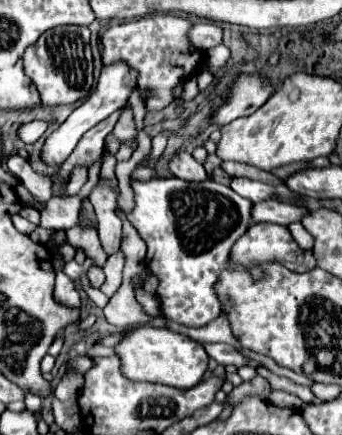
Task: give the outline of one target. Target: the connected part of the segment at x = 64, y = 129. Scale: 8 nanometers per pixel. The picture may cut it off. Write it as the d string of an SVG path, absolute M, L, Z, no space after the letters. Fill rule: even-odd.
M118 63L118 65L106 65L102 67L102 75L100 75L100 81L98 81L98 87L90 93L88 101L84 101L78 109L72 111L72 115L58 127L54 129L44 145L42 145L42 161L52 165L52 167L62 167L64 161L70 157L70 153L76 149L78 141L82 139L82 135L92 129L94 125L98 125L102 119L106 119L108 115L112 115L114 111L122 109L122 105L128 103L128 97L130 97L130 91L132 87L136 87L136 81L134 81L134 73L130 73L130 69L126 69L126 65Z

